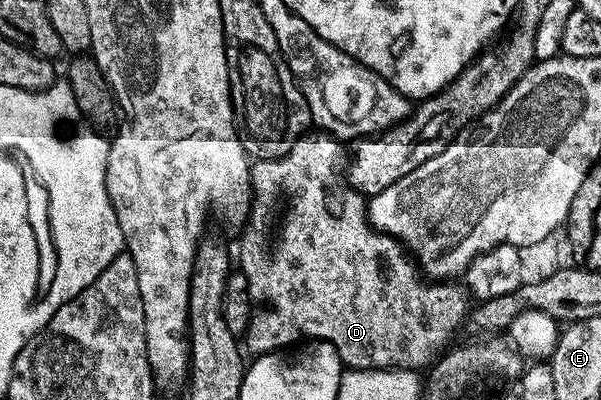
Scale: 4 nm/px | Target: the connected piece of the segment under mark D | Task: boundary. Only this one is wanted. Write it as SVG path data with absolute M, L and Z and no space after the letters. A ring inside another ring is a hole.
M308 132L297 139L293 148L289 148L289 152L285 156L264 158L252 165L252 199L256 203L264 202L265 205L271 207L267 210L267 218L265 215L255 212L246 219L245 225L242 227L244 230L243 239L239 242L239 254L237 250L237 266L238 269L239 266L243 269L241 278L245 283L245 293L253 303L245 331L247 346L252 350L252 355L258 356L260 354L273 354L284 348L294 347L304 340L314 340L333 344L333 348L337 348L344 367L352 370L393 370L398 368L400 370L422 371L424 368L430 367L452 345L451 337L462 326L465 326L469 318L468 295L462 285L459 285L460 287L454 286L456 283L451 280L424 281L416 263L409 257L403 243L389 234L384 234L382 230L376 230L368 223L367 202L364 195L356 194L353 187L347 183L344 171L341 169L345 162L343 146L344 143L340 139L332 138L330 134Z

